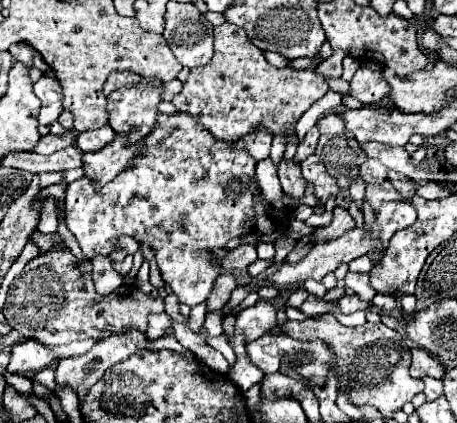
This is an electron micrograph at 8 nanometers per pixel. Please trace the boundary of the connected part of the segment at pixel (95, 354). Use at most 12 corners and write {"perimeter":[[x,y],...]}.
{"perimeter":[[129,326],[97,342],[87,354],[65,358],[57,382],[83,396],[109,366],[137,350],[179,351],[172,336],[151,341]]}

